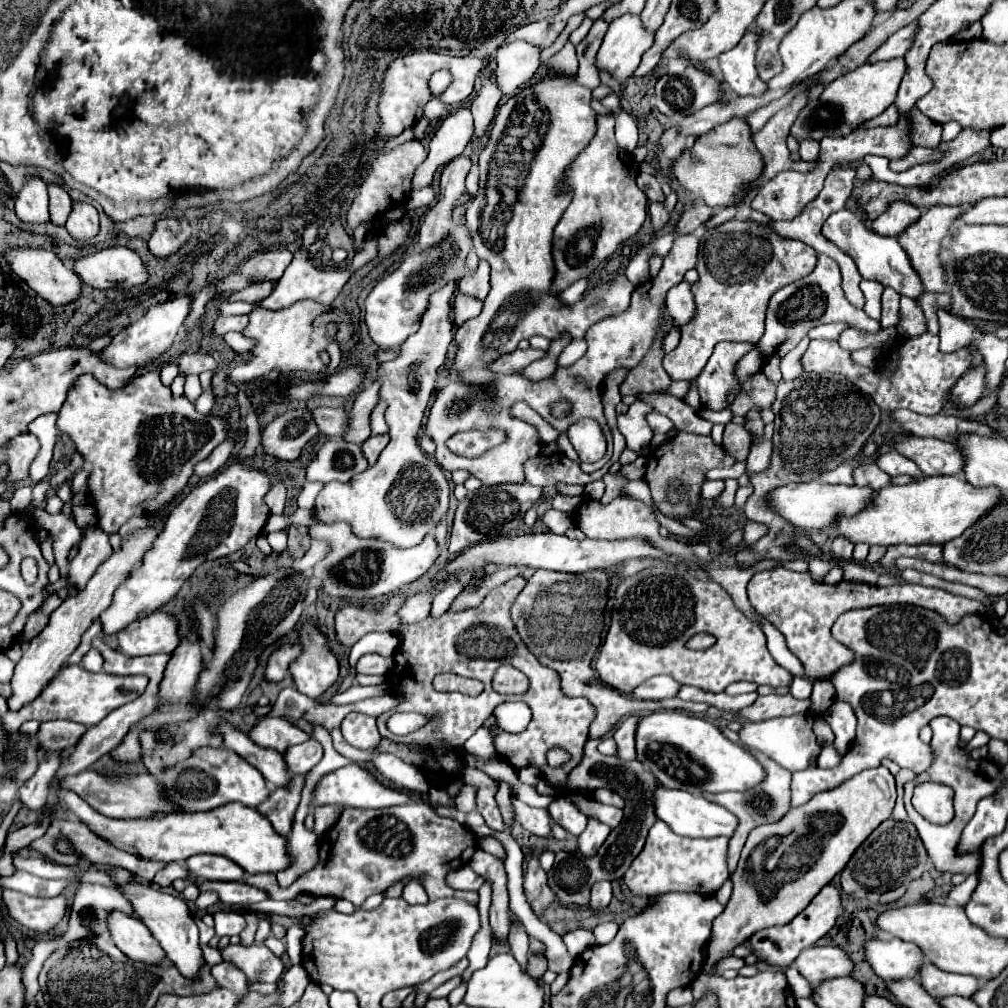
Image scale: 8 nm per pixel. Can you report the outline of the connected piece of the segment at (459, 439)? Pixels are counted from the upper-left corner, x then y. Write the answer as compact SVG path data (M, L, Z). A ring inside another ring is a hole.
M486 429L486 431L466 431L448 439L446 447L462 457L480 457L488 449L506 441L506 433L502 429Z

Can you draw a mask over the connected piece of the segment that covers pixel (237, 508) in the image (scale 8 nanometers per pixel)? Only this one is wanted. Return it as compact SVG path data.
M240 461L230 463L226 469L198 483L178 507L170 511L164 531L158 535L154 549L146 553L142 567L116 589L112 605L100 615L104 633L118 633L128 623L160 609L204 561L228 557L240 551L250 539L256 539L270 515L264 503L264 495L270 487L270 479L264 471L246 469Z

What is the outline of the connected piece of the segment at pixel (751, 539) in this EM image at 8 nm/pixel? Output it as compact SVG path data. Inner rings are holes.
M748 521L748 523L744 525L742 547L750 547L750 545L754 545L764 533L766 533L766 525L760 525L760 523L754 523L754 521Z

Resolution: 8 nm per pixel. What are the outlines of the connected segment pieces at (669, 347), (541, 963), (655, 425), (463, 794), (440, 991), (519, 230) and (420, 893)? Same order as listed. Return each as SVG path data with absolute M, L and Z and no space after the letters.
M672 327L672 329L670 329L670 333L666 335L666 339L662 341L662 351L664 351L664 353L674 351L674 347L678 345L678 339L680 339L680 329Z
M528 955L528 973L534 975L534 979L542 979L542 975L546 973L546 959Z
M656 411L650 413L646 419L648 419L648 425L650 425L650 429L654 431L654 435L658 435L658 433L668 433L668 431L674 427L668 417L664 417L664 415L656 413Z
M462 785L462 791L458 795L458 809L460 811L472 811L476 807L474 795L476 795L476 791L470 785Z
M454 977L454 979L446 981L444 985L440 985L438 989L434 989L434 991L428 995L428 999L436 999L436 997L448 997L448 995L450 995L450 991L452 991L452 989L456 989L460 983L462 983L462 977Z
M552 75L540 79L534 89L528 85L518 95L498 105L494 123L488 131L488 141L480 151L480 187L466 211L466 225L474 235L478 235L474 237L474 251L492 267L492 289L484 301L482 313L474 319L468 319L454 333L454 343L458 347L454 367L458 369L458 379L464 383L488 385L494 375L486 369L486 363L494 361L502 353L514 351L522 339L542 335L554 341L570 335L570 339L576 341L582 339L584 331L598 323L598 319L618 315L630 305L634 285L626 279L626 275L600 281L574 305L564 305L560 297L552 295L552 235L558 219L562 217L562 211L566 211L566 203L570 203L570 191L562 193L558 183L562 183L562 171L574 163L578 151L582 151L582 147L586 147L586 143L590 143L592 135L596 133L596 113L590 107L590 99L592 89L580 85L574 75Z
M410 881L410 883L404 887L404 891L402 891L400 897L402 897L404 901L408 901L408 903L426 903L426 901L428 901L426 891L424 891L424 887L422 887L418 881Z

